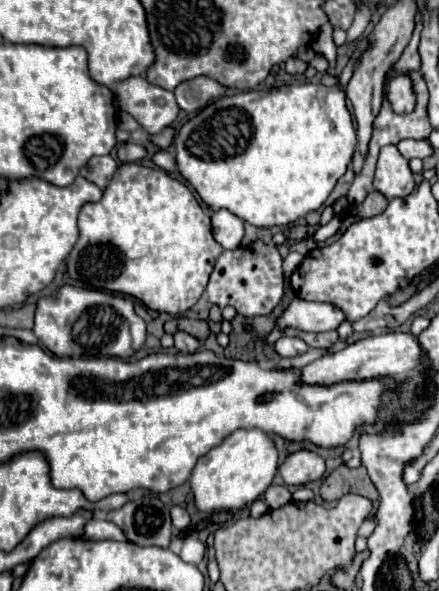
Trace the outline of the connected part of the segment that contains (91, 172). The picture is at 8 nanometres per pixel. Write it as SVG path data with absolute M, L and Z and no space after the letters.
M93 156L83 168L81 176L87 178L89 182L97 184L99 188L105 188L117 168L117 162L111 156Z

